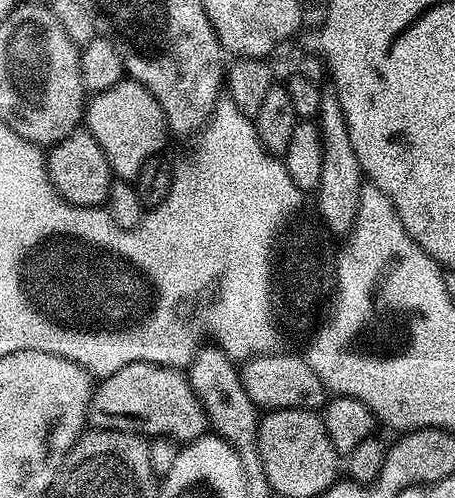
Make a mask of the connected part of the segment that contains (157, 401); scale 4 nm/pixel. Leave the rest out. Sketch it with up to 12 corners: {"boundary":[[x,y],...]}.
{"boundary":[[130,363],[92,390],[95,429],[174,439],[209,431],[180,368]]}

